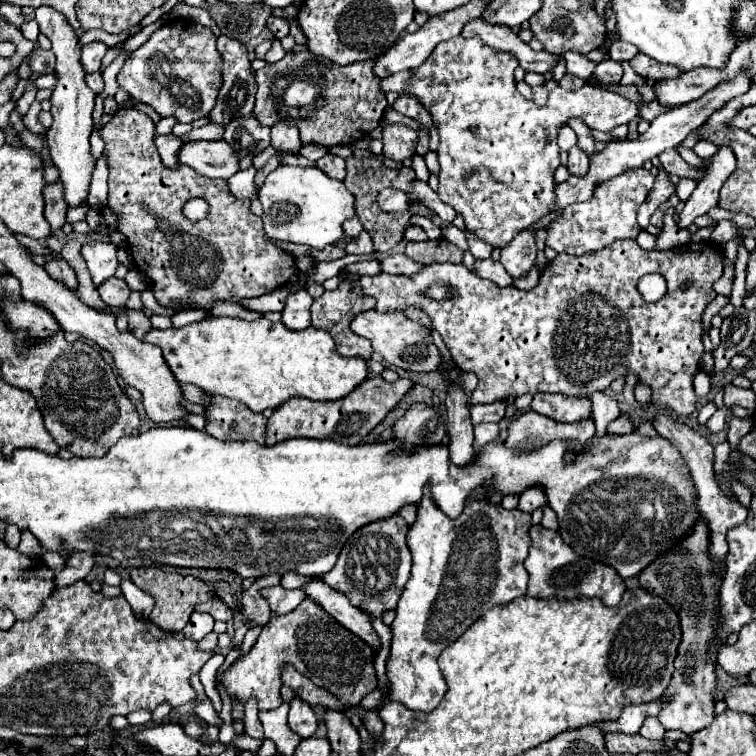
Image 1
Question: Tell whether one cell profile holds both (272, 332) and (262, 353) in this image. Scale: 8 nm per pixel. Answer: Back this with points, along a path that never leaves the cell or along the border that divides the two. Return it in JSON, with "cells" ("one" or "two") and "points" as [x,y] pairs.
{"cells":"one","points":[[266,343]]}

